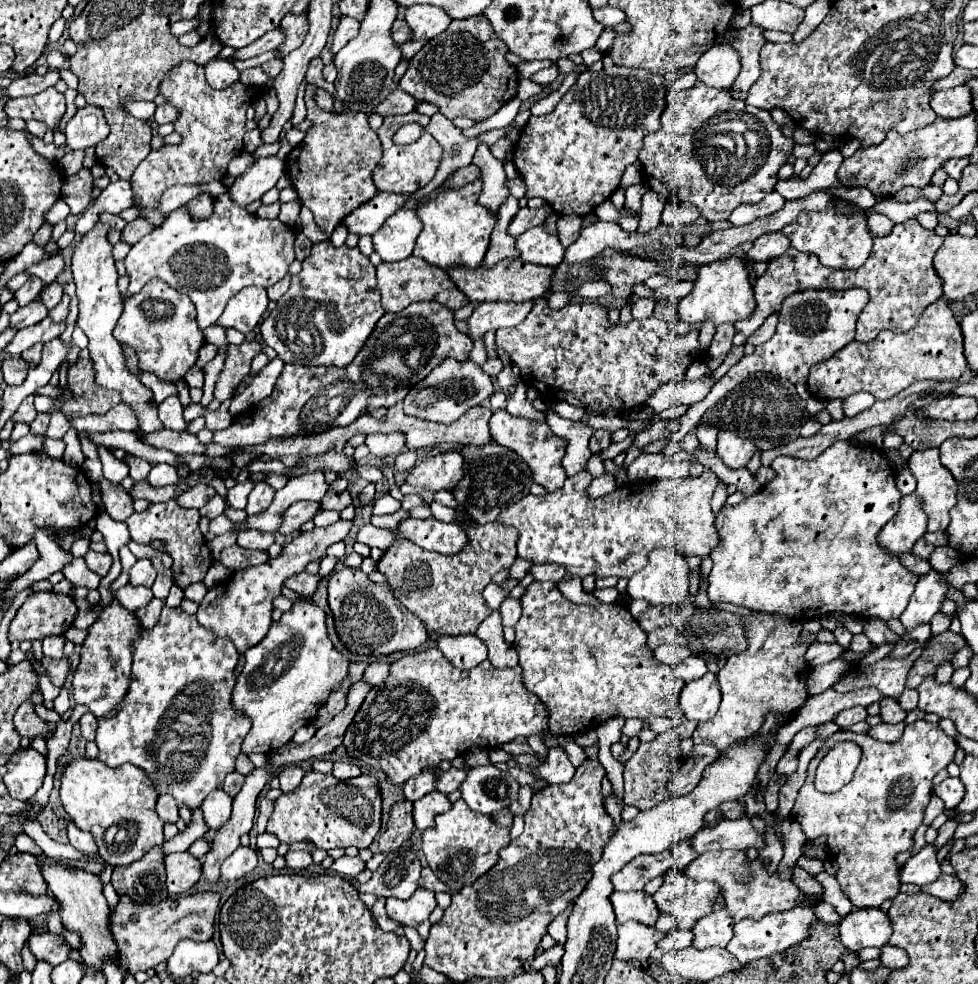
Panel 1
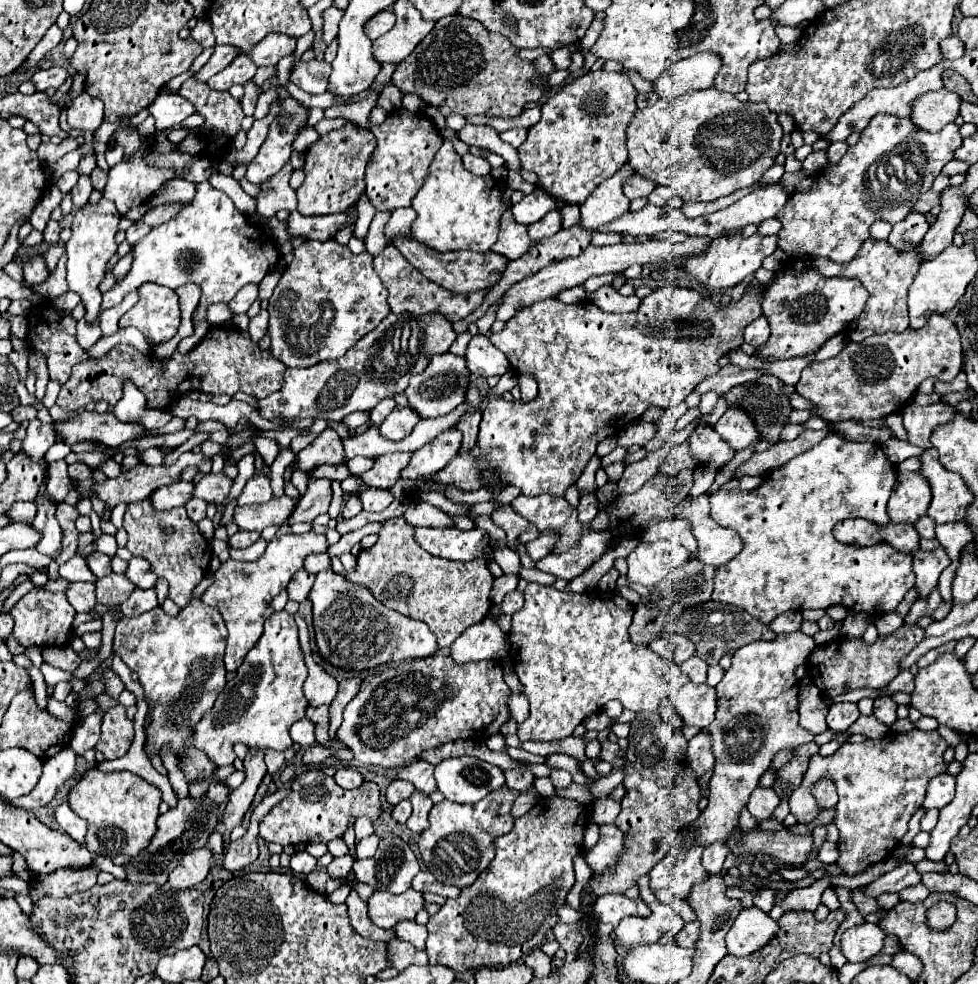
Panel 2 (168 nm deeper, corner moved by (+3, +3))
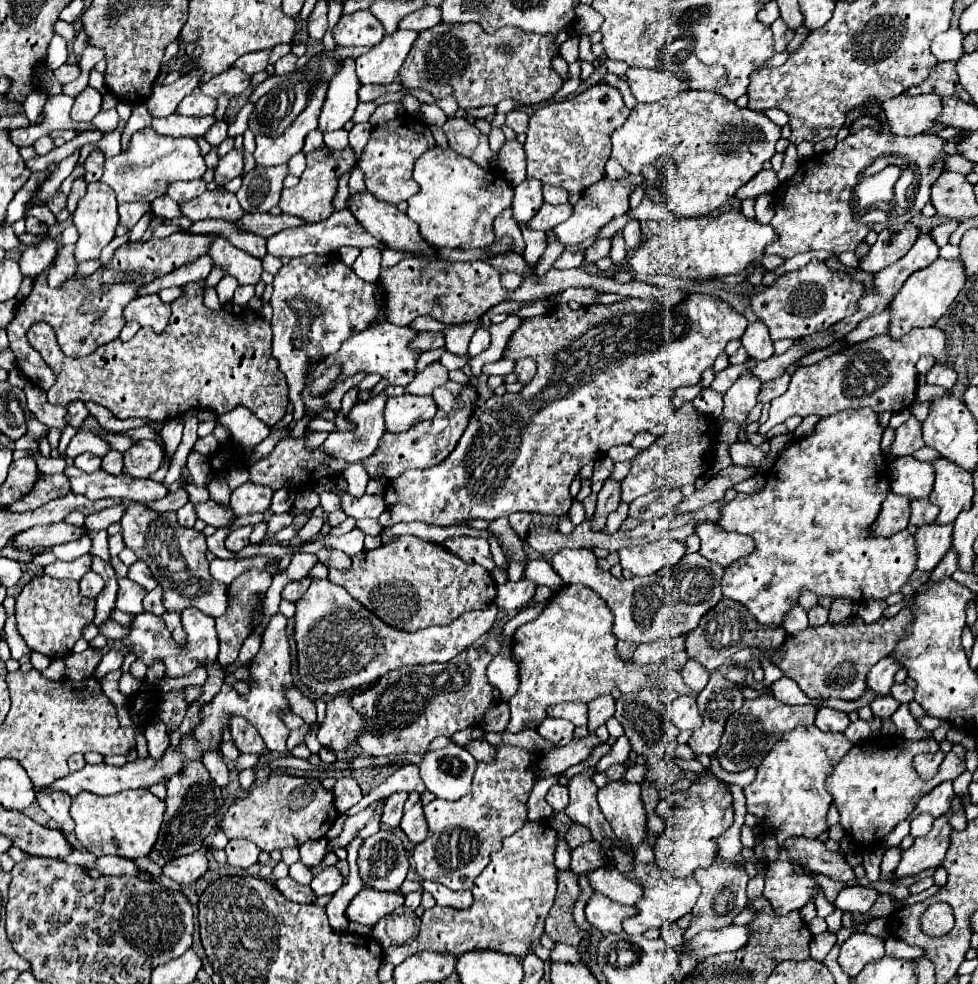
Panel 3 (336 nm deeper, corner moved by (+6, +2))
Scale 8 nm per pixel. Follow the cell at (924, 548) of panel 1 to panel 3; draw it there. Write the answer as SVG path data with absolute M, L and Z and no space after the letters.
M924 498L922 502L912 502L912 504L910 504L910 508L912 508L910 524L914 524L916 528L932 524L932 522L936 520L936 516L938 516L938 506L930 504L926 498Z

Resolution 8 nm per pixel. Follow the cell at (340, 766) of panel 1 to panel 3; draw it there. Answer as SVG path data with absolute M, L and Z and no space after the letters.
M338 778L336 786L334 786L334 794L336 794L336 806L340 812L350 810L354 804L358 804L362 800L360 786L354 778Z

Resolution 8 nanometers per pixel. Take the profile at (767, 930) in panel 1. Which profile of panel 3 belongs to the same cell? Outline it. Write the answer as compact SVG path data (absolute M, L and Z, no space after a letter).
M750 924L744 926L726 926L722 930L710 930L710 932L702 932L698 934L698 938L694 938L688 948L700 956L712 956L712 954L720 954L720 952L736 952L742 946L746 946L750 940Z

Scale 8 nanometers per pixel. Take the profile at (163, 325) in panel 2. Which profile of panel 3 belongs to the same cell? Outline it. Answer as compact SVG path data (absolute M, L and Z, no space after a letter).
M158 294L134 298L124 310L126 322L136 320L140 326L150 326L154 332L164 332L170 322L170 304L162 302Z

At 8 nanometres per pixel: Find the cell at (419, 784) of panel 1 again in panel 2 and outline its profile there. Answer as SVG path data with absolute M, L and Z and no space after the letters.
M393 781L389 787L387 787L387 793L385 793L385 801L395 807L399 801L403 799L409 799L409 795L415 791L415 787L411 783L405 783L405 781Z

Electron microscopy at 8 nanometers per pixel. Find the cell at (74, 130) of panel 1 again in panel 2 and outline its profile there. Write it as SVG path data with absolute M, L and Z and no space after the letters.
M81 93L67 109L67 121L73 129L95 131L103 123L103 103L89 93Z

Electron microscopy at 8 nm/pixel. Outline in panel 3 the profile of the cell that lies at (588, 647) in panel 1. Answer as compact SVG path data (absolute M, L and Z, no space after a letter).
M574 584L574 586L564 586L558 594L556 600L552 600L552 606L548 606L536 620L520 626L514 632L514 646L512 652L520 662L520 688L518 692L510 698L510 722L508 722L508 732L520 732L524 730L530 722L536 724L536 728L548 718L548 708L562 704L562 702L592 702L600 698L602 694L612 694L614 688L620 690L620 694L630 694L638 692L644 688L656 688L656 690L674 690L678 694L690 694L692 690L682 682L680 670L674 668L664 668L664 662L658 664L636 664L634 660L622 660L616 650L616 638L612 634L612 610L606 604L606 600L600 598L594 590Z

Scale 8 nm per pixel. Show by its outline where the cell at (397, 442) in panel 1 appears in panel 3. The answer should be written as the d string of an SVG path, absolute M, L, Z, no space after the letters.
M394 396L388 398L384 418L386 418L386 430L392 434L406 432L412 426L434 418L436 406L432 398L422 398L422 396Z

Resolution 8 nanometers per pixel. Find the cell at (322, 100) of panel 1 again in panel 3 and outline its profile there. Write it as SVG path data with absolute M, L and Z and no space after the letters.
M290 52L290 54L286 54L284 58L280 58L278 62L276 62L276 74L278 76L284 76L284 74L290 74L290 72L294 72L296 70L296 62L298 62L298 58Z

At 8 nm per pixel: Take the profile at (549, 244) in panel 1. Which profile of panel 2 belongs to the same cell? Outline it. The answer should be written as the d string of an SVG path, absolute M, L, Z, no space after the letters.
M553 209L543 219L529 225L529 237L531 237L531 241L537 241L543 237L555 235L559 229L561 229L561 213L559 213L559 209Z

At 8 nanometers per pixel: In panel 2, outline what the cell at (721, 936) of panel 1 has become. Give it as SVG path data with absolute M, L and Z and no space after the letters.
M697 921L685 923L685 927L677 935L677 945L681 945L681 947L693 947L697 937L699 937L699 925L697 925Z

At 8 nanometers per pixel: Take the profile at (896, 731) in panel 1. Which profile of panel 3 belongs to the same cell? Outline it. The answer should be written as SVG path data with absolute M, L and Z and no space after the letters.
M716 753L712 754L710 758L710 770L723 782L738 784L744 788L745 786L751 784L756 777L756 768L751 767L739 773L729 773L721 768Z

